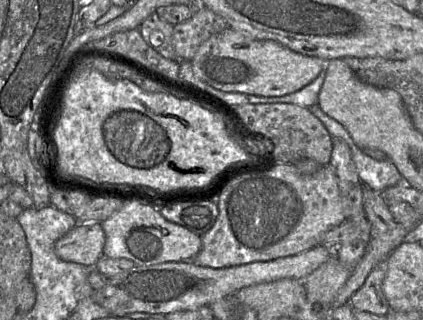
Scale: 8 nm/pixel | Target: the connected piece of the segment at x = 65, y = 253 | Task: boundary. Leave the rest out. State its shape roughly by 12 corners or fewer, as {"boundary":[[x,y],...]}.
{"boundary":[[100,222],[77,224],[55,243],[56,255],[93,268],[103,255]]}

